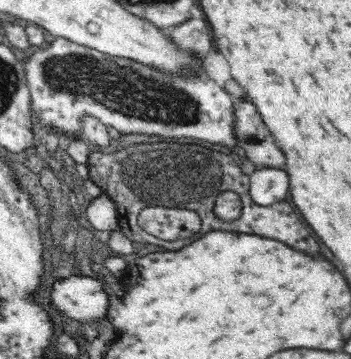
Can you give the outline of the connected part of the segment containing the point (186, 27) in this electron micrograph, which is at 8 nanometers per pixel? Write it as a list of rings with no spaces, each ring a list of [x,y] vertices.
[[[189,16],[183,22],[167,27],[165,33],[171,35],[177,45],[181,45],[185,51],[201,53],[201,57],[205,58],[207,52],[213,47],[209,27],[210,24],[205,20]]]

